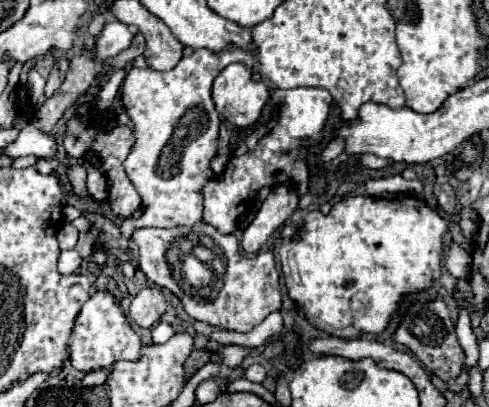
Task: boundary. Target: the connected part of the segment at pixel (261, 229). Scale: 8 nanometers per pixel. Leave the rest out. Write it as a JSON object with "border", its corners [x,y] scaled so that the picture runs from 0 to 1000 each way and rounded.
{"border":[[[564,457],[540,491],[515,550],[499,565],[495,609],[503,624],[528,624],[548,585],[605,521],[609,482],[593,457]]]}

